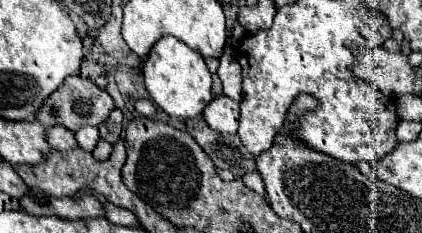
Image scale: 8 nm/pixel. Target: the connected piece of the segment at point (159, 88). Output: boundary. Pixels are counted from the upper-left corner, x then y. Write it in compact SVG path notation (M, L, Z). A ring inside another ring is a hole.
M164 35L152 45L144 59L144 85L152 101L170 117L196 117L212 101L212 77L204 59L172 35Z

